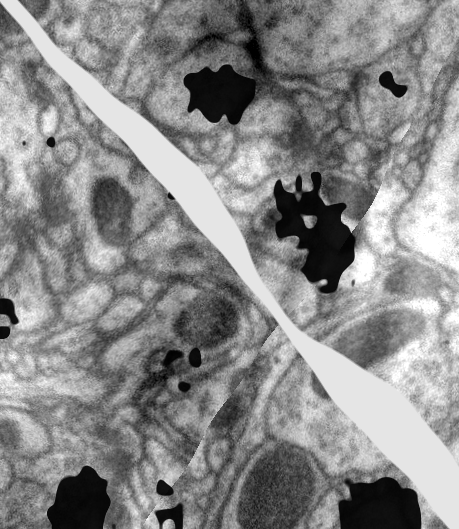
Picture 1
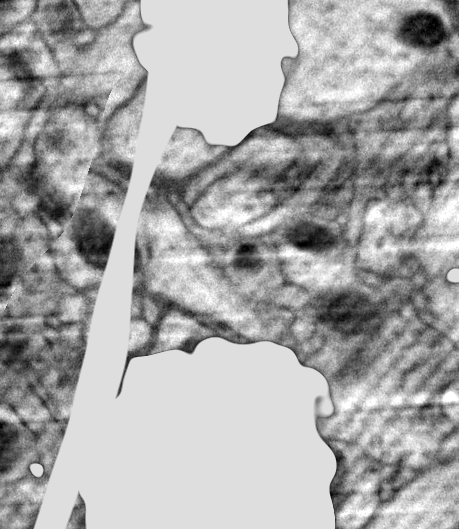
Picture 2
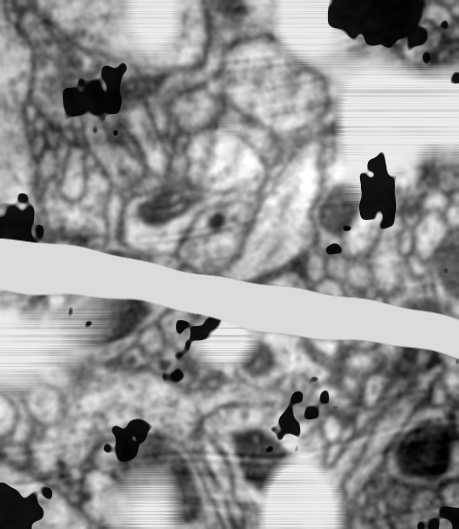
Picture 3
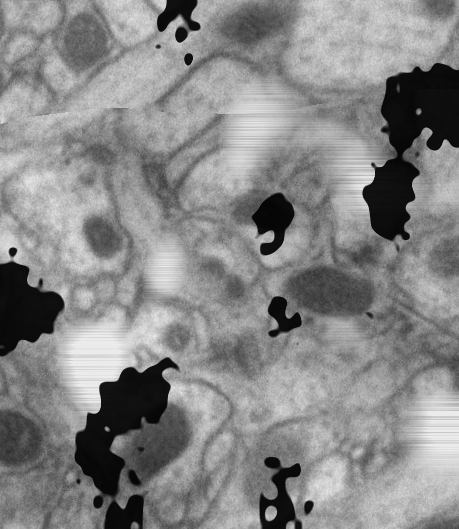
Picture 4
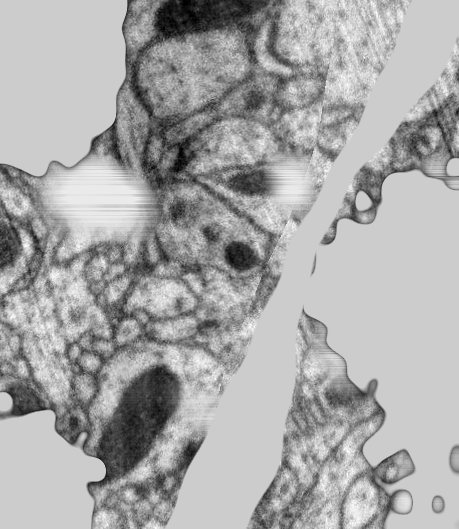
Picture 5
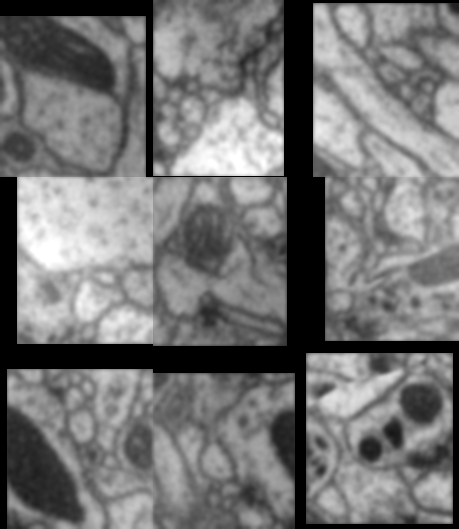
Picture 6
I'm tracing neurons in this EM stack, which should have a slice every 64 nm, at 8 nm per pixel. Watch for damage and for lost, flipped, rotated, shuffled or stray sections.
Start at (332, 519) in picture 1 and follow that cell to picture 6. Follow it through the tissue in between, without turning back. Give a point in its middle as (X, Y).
(456, 113)

